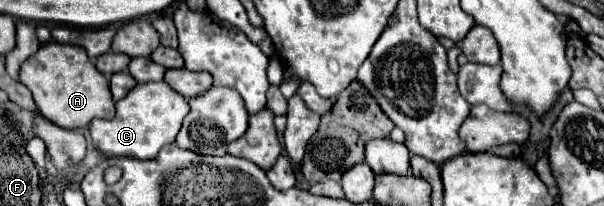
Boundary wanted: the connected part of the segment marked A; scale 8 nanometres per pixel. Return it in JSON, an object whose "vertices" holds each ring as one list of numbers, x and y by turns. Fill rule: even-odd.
{"vertices":[[49,41,21,65,19,81,33,93,37,111,63,129,87,127,91,119,113,119,115,103,109,91,109,79,95,69,83,47,59,45]]}

